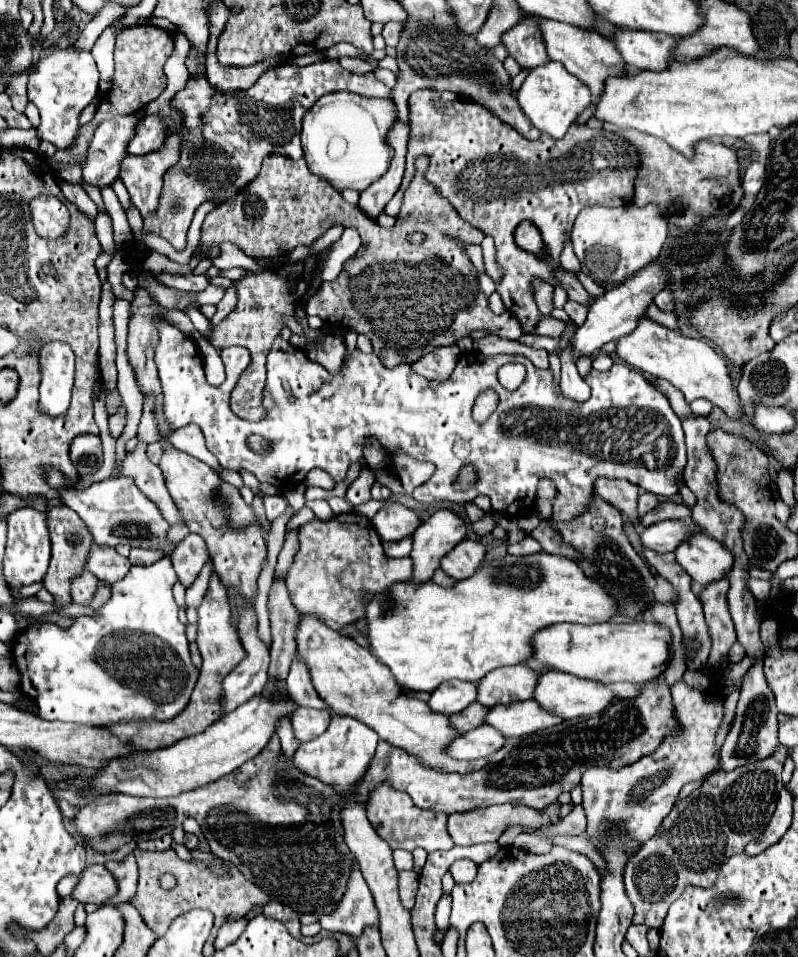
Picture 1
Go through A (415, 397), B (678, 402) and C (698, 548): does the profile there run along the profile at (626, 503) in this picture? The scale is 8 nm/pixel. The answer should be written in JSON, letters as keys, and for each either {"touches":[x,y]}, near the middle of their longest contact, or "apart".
{"A":{"touches":[618,479]},"B":"apart","C":"apart"}

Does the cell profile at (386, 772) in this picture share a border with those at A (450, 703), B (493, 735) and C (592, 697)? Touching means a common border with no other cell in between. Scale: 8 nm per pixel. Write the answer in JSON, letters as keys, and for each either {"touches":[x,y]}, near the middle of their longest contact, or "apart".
{"A":"apart","B":{"touches":[499,749]},"C":{"touches":[603,711]}}

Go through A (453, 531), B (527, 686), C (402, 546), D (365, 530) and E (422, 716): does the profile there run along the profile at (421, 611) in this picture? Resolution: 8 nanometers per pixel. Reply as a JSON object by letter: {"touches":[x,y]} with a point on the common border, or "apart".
{"A":{"touches":[417,585]},"B":{"touches":[500,667]},"C":"apart","D":{"touches":[380,593]},"E":{"touches":[387,668]}}

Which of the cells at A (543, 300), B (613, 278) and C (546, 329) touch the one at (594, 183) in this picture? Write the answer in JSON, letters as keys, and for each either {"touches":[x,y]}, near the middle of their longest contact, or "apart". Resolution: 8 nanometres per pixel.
{"A":{"touches":[533,292]},"B":{"touches":[592,206]},"C":{"touches":[537,324]}}

